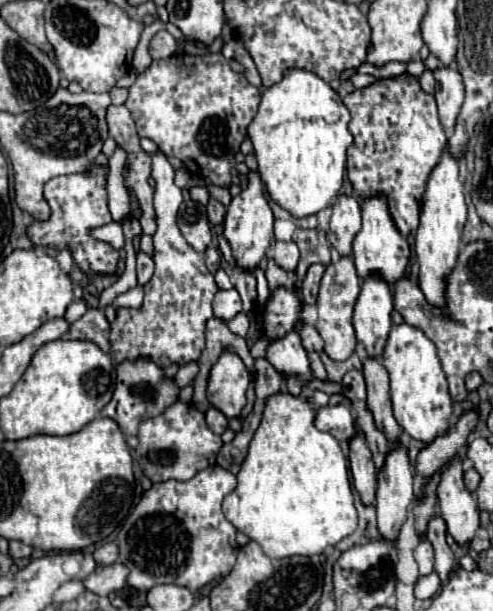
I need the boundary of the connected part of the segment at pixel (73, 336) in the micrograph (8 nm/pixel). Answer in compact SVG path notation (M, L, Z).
M88 308L80 320L70 324L66 338L68 340L90 340L98 344L100 348L104 348L108 344L108 334L110 334L110 324L106 316L96 308Z

